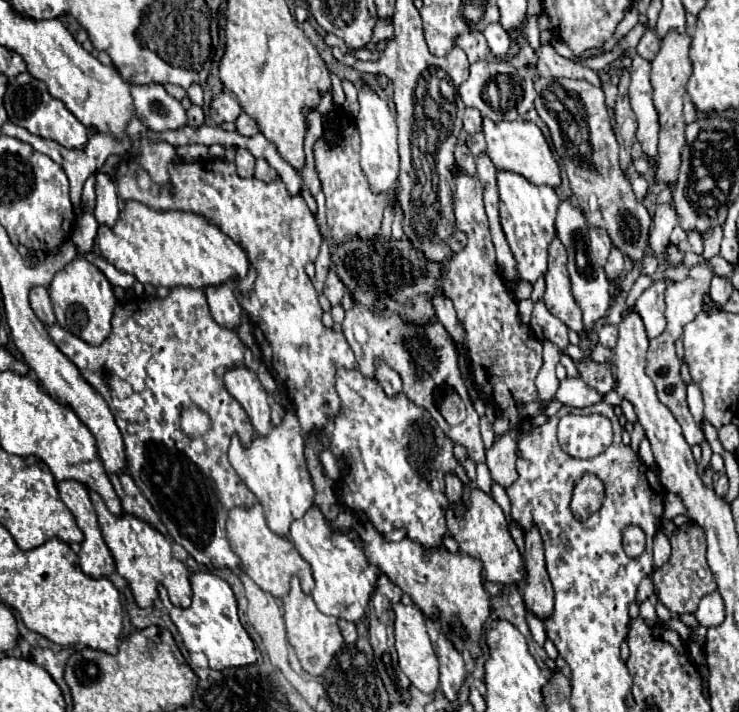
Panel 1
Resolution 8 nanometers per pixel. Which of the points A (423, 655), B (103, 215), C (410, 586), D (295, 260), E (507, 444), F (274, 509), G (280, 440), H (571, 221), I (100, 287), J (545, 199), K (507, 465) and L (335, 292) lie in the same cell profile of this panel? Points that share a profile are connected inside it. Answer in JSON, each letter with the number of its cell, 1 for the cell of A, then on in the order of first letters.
{"A":1,"B":2,"C":3,"D":4,"E":5,"F":6,"G":6,"H":7,"I":8,"J":9,"K":5,"L":10}

